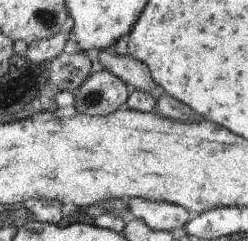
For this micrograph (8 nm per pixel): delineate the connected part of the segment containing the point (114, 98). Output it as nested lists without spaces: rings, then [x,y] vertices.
[[[101,71],[89,73],[89,77],[71,95],[77,115],[105,117],[125,107],[129,87],[109,71]]]

